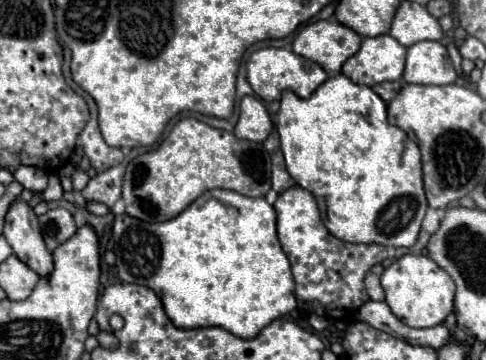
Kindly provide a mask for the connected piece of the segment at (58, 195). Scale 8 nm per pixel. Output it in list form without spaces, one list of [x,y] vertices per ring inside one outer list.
[[[52,175],[48,181],[48,187],[42,191],[44,201],[58,201],[62,199],[62,187],[60,187],[60,177]]]

